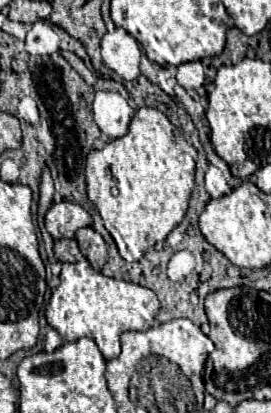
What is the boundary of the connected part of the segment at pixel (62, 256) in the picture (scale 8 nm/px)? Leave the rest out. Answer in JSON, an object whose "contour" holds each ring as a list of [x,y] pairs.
{"contour":[[[74,238],[56,240],[54,242],[54,254],[60,262],[73,263],[84,258]]]}

